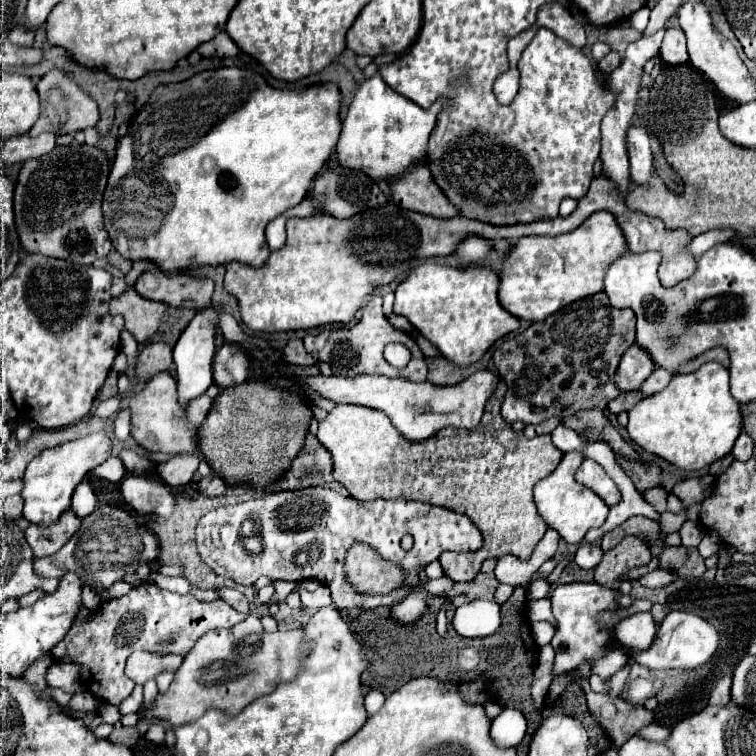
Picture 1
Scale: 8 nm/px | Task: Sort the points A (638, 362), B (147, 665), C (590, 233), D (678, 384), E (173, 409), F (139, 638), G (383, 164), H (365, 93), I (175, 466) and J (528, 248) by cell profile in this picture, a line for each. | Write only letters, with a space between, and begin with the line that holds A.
A
B
C J
D
E
F
G H
I

